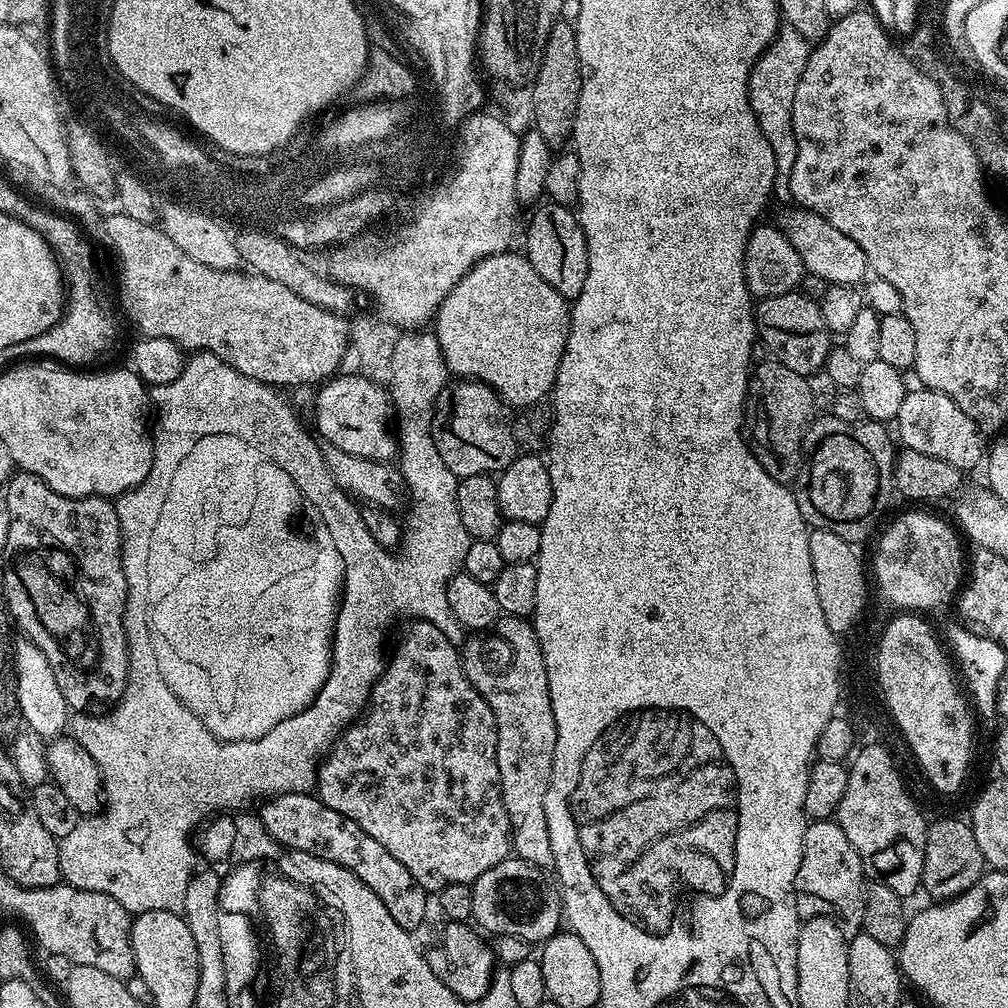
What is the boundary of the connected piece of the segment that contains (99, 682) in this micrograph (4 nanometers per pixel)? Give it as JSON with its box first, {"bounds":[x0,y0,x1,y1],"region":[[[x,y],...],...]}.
{"bounds":[2,471,128,710],"region":[[[17,471],[7,481],[6,489],[9,502],[10,526],[9,537],[6,538],[6,546],[2,551],[2,557],[4,557],[2,574],[14,574],[16,580],[22,584],[22,588],[26,592],[14,592],[14,594],[3,594],[3,596],[7,599],[30,598],[32,600],[32,606],[8,606],[9,613],[13,612],[15,608],[36,608],[38,620],[46,626],[46,630],[62,646],[62,648],[46,648],[46,650],[48,650],[47,654],[50,654],[50,658],[52,658],[51,666],[54,670],[54,678],[58,678],[58,690],[62,690],[62,698],[66,698],[69,709],[92,710],[95,709],[92,708],[95,704],[111,706],[117,703],[120,695],[124,692],[124,688],[128,685],[128,639],[124,629],[124,611],[126,610],[128,587],[126,586],[124,567],[122,566],[122,534],[120,533],[120,523],[118,522],[115,503],[107,496],[87,496],[81,500],[63,496],[54,490],[50,490],[50,486],[46,486],[46,482],[42,482],[36,476],[21,471]]]}

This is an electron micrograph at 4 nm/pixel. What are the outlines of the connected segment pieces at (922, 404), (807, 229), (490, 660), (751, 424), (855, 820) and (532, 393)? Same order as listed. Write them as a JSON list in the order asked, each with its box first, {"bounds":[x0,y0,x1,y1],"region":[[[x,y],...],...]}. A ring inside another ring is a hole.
[{"bounds":[894,386,986,470],"region":[[[916,386],[909,390],[902,398],[894,427],[900,431],[899,443],[904,448],[918,450],[918,454],[930,454],[930,458],[942,458],[942,462],[950,462],[950,466],[955,468],[967,470],[985,459],[986,448],[980,445],[982,433],[970,414],[966,414],[954,398],[933,388]]]},{"bounds":[778,206,869,286],"region":[[[792,206],[792,209],[778,220],[778,224],[794,250],[798,250],[805,273],[818,275],[829,286],[856,286],[869,275],[868,259],[866,254],[862,254],[862,246],[858,246],[854,238],[846,238],[842,230],[834,230],[834,226],[826,222],[826,218],[799,206]]]},{"bounds":[462,615,556,870],"region":[[[501,615],[491,634],[472,634],[463,641],[462,659],[466,678],[486,698],[490,710],[494,710],[498,730],[498,774],[500,793],[506,806],[508,821],[512,827],[512,852],[535,868],[548,870],[553,867],[550,830],[546,826],[546,790],[550,786],[550,774],[556,745],[556,723],[550,702],[550,682],[546,674],[546,662],[542,658],[542,646],[531,623],[522,616]]]},{"bounds":[743,360,814,485],"region":[[[776,360],[757,363],[748,377],[748,397],[744,400],[743,431],[748,448],[760,465],[779,484],[791,485],[800,474],[806,453],[803,449],[808,425],[814,419],[814,405],[810,386],[805,377],[782,366]],[[757,367],[757,368],[756,368]]]},{"bounds":[834,742,929,898],"region":[[[871,742],[860,753],[858,752],[851,757],[852,764],[847,765],[846,794],[842,794],[842,802],[836,807],[834,819],[842,826],[842,834],[850,838],[850,846],[858,850],[858,858],[862,858],[865,877],[869,881],[890,886],[894,894],[908,898],[915,888],[921,887],[920,875],[924,869],[929,821],[924,812],[917,814],[916,808],[910,807],[908,796],[896,781],[896,772],[892,772],[892,763],[888,761],[888,756],[881,752],[878,742]]]},{"bounds":[434,252,572,410],"region":[[[499,252],[479,260],[440,303],[434,317],[434,331],[453,377],[471,378],[489,384],[505,404],[519,410],[529,404],[541,403],[556,385],[572,317],[569,301],[558,294],[558,290],[554,290],[554,286],[550,286],[538,270],[534,270],[527,255],[517,252]]]}]

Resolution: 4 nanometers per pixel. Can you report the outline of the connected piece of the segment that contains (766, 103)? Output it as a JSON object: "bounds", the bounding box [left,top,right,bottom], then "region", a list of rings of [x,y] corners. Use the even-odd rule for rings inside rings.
{"bounds":[748,27,809,197],"region":[[[781,27],[775,40],[760,55],[758,62],[752,67],[751,74],[748,75],[748,97],[750,106],[754,110],[754,118],[758,120],[758,126],[766,142],[770,142],[770,150],[774,150],[774,162],[776,163],[774,192],[777,197],[789,195],[788,179],[794,170],[794,158],[796,157],[796,139],[792,129],[794,90],[798,90],[798,78],[806,66],[809,51],[809,41],[802,38],[797,28]]]}

